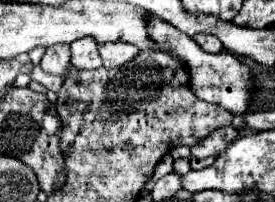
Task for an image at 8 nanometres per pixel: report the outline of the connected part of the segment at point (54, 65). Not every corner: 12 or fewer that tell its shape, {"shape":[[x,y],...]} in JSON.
{"shape":[[47,48],[41,68],[47,74],[65,76],[69,48]]}

